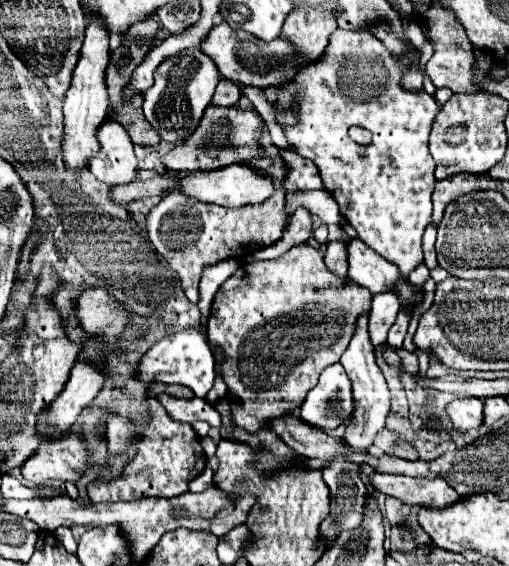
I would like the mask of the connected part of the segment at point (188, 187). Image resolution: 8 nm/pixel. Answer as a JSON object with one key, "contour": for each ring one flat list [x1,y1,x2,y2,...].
{"contour":[[231,164,219,170,211,170,211,172,189,172,181,178,181,190,187,196,193,196,201,202,209,202,209,204,217,204,217,206,225,206,225,208,237,208,237,206,249,206,249,204,261,204,265,202,265,198,273,196,275,188,273,188,273,180,263,174,257,172,255,168,247,166,247,164]]}

